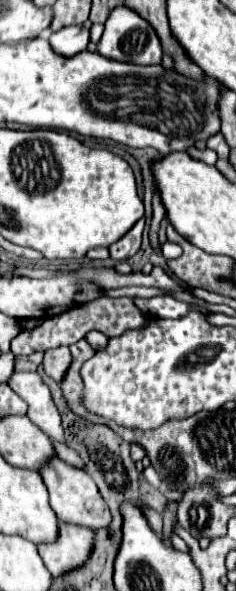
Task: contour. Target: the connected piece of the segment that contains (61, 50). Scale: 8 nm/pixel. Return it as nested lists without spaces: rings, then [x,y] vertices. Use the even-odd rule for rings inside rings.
[[[68,26],[58,32],[52,32],[50,36],[50,44],[54,52],[62,56],[74,56],[86,50],[88,42],[90,42],[90,30],[84,26]]]

